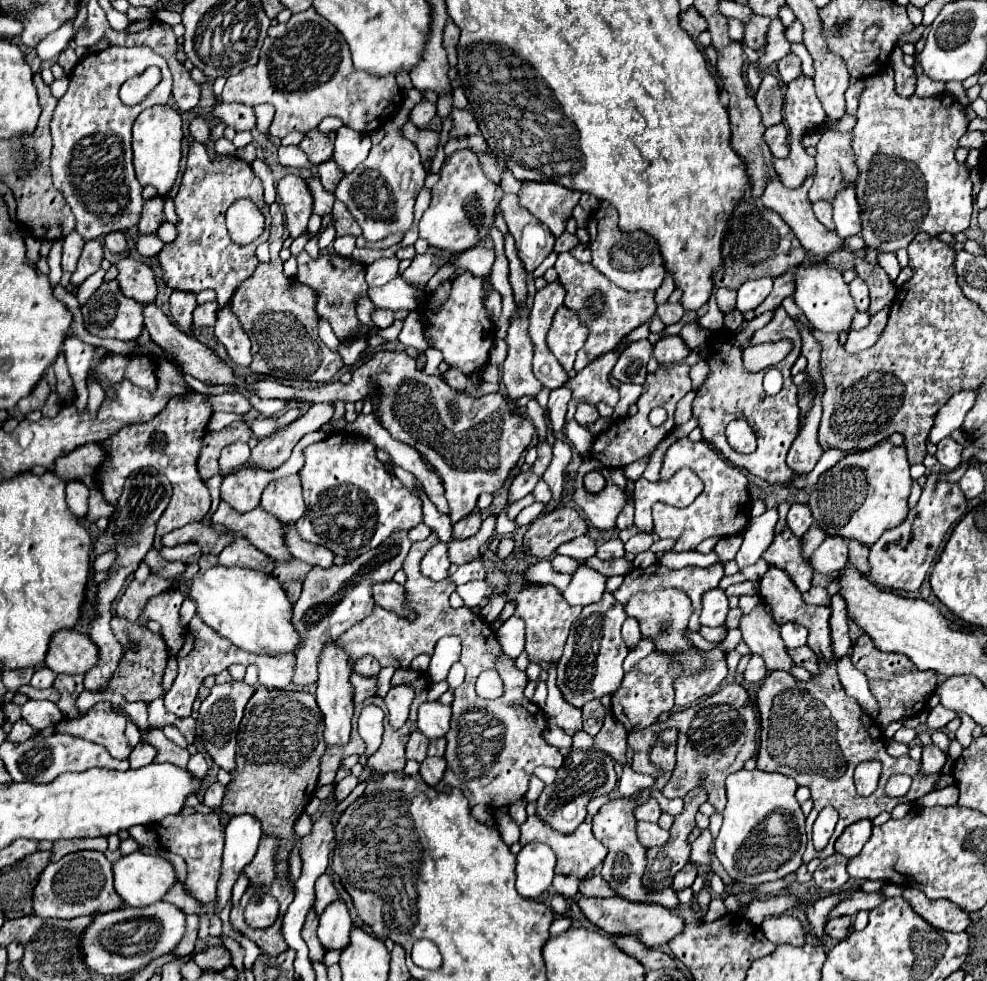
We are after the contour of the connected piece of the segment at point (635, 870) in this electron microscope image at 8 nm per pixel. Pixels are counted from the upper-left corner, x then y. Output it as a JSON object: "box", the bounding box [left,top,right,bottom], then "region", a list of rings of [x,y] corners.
{"box":[592,788,680,908],"region":[[[644,788],[640,792],[636,792],[634,796],[624,796],[620,798],[618,802],[608,802],[604,804],[598,814],[594,816],[594,822],[592,822],[592,828],[594,828],[594,836],[610,850],[608,856],[604,858],[604,864],[602,864],[602,878],[614,888],[616,894],[624,896],[626,900],[632,900],[632,902],[658,902],[662,906],[668,906],[668,908],[678,908],[680,902],[678,902],[678,896],[672,888],[660,892],[660,894],[650,894],[640,878],[644,874],[644,868],[646,868],[646,848],[638,842],[636,838],[636,816],[634,816],[634,810],[638,806],[642,806],[644,802],[648,802],[648,798],[652,796],[652,788]]]}

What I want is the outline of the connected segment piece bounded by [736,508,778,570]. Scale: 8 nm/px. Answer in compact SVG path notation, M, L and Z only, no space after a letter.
M770 508L762 516L750 520L748 528L744 530L742 548L736 554L736 562L740 570L754 564L762 556L762 552L772 544L772 528L776 524L776 518L778 518L776 510Z

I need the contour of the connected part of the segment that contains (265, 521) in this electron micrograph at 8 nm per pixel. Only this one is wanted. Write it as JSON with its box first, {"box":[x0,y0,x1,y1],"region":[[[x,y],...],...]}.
{"box":[212,502,292,564],"region":[[[220,502],[218,510],[212,516],[212,522],[224,524],[230,530],[246,536],[258,550],[262,550],[280,564],[292,560],[292,554],[288,552],[284,540],[286,536],[284,524],[274,516],[270,516],[268,512],[264,512],[260,506],[246,514],[238,514],[236,510],[230,508],[230,504]]]}

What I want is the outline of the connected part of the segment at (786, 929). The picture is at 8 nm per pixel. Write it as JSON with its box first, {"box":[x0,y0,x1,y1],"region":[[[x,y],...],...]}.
{"box":[762,916,804,944],"region":[[[774,916],[774,918],[766,918],[762,922],[762,932],[764,936],[778,944],[778,942],[788,942],[788,944],[802,944],[802,936],[804,936],[804,928],[802,924],[792,918],[792,916]]]}

